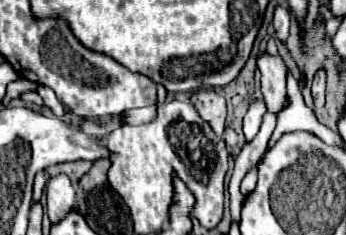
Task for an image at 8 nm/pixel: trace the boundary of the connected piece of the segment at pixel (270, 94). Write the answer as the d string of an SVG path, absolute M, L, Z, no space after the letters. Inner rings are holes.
M262 55L258 59L258 69L262 73L262 95L268 113L278 113L286 105L286 77L288 69L282 59Z

